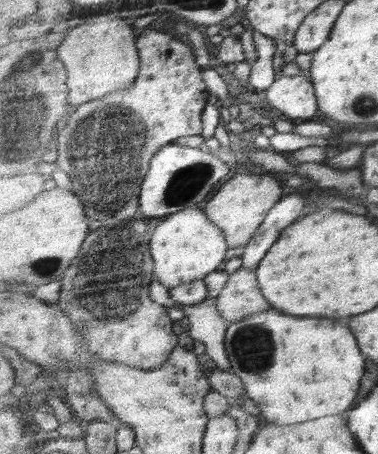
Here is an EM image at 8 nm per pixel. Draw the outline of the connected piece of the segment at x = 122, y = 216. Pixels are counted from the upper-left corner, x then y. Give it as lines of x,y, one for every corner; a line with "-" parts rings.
150,29
138,38
138,47
142,53
142,77
138,79
138,85
126,91
120,89
110,97
78,107
78,111
70,115
68,129
59,132
59,157
56,161
59,167
70,174
76,193
85,202
92,222
106,223
133,218
141,211
142,190
154,156
180,137
200,135
204,131
202,115
206,111
210,92
202,79
202,67
196,63
191,43
182,43
180,36

